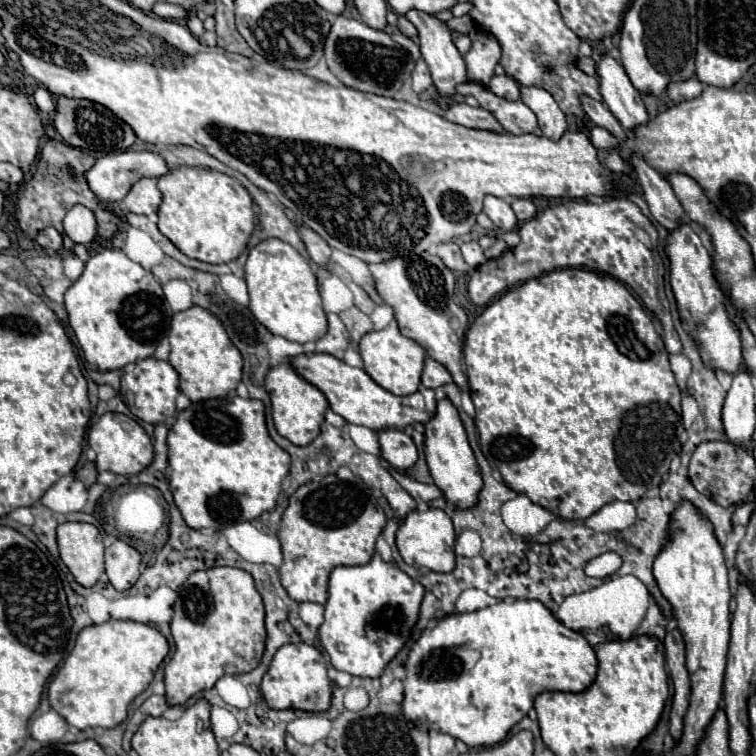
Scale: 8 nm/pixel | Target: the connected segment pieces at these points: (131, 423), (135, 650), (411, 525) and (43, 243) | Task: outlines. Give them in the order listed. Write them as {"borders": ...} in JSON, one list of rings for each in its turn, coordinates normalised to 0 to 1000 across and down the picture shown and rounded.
{"borders":[[[[138,546],[116,570],[116,589],[127,597],[127,620],[130,623],[148,623],[153,628],[180,628],[201,612],[204,594],[193,570],[183,562],[183,557],[156,549],[156,546]]],[[[140,821],[135,827],[119,827],[111,829],[103,837],[101,853],[85,880],[77,885],[71,898],[63,906],[63,927],[66,935],[85,948],[85,954],[101,964],[116,964],[116,962],[135,962],[135,964],[148,964],[156,956],[167,951],[169,943],[169,930],[183,922],[204,898],[204,890],[209,880],[217,874],[222,866],[225,856],[220,843],[206,835],[198,827],[177,824],[177,821]]],[[[574,671],[563,676],[548,673],[545,679],[537,681],[529,700],[524,702],[524,724],[540,747],[550,745],[553,750],[566,750],[582,758],[593,758],[595,753],[601,753],[601,742],[603,742],[601,716],[603,716],[603,705],[598,687],[585,673],[574,673]]],[[[61,300],[61,303],[56,303],[56,306],[50,308],[48,321],[50,321],[56,329],[77,332],[77,329],[82,329],[82,311],[79,311],[71,300]]]]}

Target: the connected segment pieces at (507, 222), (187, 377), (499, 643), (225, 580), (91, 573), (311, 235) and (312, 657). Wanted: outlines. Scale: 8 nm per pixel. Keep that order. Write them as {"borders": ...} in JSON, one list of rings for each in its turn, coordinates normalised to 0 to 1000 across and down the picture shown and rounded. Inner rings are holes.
{"borders":[[[[643,258],[643,263],[640,263],[640,282],[651,290],[651,295],[653,295],[656,303],[675,306],[675,303],[685,300],[685,290],[683,290],[675,269],[667,266],[667,263]]],[[[251,406],[228,419],[222,480],[238,496],[238,517],[254,530],[288,528],[310,517],[320,501],[320,470],[302,448],[294,427],[267,406]]],[[[659,795],[656,800],[648,800],[648,803],[640,803],[640,806],[632,806],[632,808],[624,808],[624,811],[595,811],[590,816],[585,816],[582,821],[577,821],[571,829],[563,829],[556,840],[553,848],[548,848],[548,853],[542,856],[542,864],[534,874],[534,888],[537,888],[537,896],[532,898],[532,906],[534,906],[534,927],[532,927],[532,946],[545,954],[553,964],[574,964],[574,967],[585,967],[585,970],[593,970],[598,972],[601,978],[608,978],[614,980],[619,988],[648,988],[648,985],[656,985],[661,980],[669,978],[672,967],[704,938],[706,933],[706,922],[717,914],[754,914],[754,917],[765,917],[765,914],[772,914],[788,896],[788,882],[791,882],[791,874],[788,874],[788,864],[783,858],[783,853],[767,840],[767,837],[759,837],[757,832],[746,829],[738,819],[733,819],[733,813],[714,798],[714,795]],[[601,856],[619,856],[619,858],[632,858],[635,861],[635,872],[630,874],[630,880],[614,890],[614,877],[606,866],[601,866]]],[[[312,750],[257,755],[235,776],[225,835],[233,861],[220,880],[220,930],[243,933],[254,919],[280,911],[294,893],[336,885],[349,864],[349,800],[331,758]]],[[[116,692],[77,694],[77,729],[85,747],[108,776],[124,776],[138,758],[135,708]]],[[[399,295],[394,298],[394,311],[397,311],[397,316],[402,319],[410,343],[418,345],[421,351],[434,351],[437,335],[439,335],[439,329],[434,327],[434,321],[431,321],[418,306],[413,306],[410,300],[405,300],[405,298],[399,298]]],[[[407,851],[373,853],[365,861],[354,888],[349,890],[344,911],[357,938],[402,938],[418,943],[418,940],[431,940],[437,935],[439,906],[431,890],[431,874],[426,864]]]]}

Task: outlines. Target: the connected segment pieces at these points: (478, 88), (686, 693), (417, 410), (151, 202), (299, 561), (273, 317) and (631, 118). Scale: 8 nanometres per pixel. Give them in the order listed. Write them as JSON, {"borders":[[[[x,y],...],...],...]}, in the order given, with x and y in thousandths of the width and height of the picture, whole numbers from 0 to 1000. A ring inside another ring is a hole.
{"borders":[[[[616,107],[603,115],[608,126],[627,126],[638,144],[646,144],[656,160],[667,168],[667,173],[688,179],[688,176],[704,176],[712,163],[709,152],[696,142],[688,131],[685,134],[669,134],[667,128],[653,126],[643,112],[632,107]]],[[[889,832],[881,837],[878,858],[881,858],[881,880],[892,906],[892,922],[886,938],[886,970],[897,980],[902,972],[902,948],[910,938],[910,922],[913,922],[913,898],[905,880],[907,858],[905,858],[905,845],[899,832]]],[[[434,467],[389,470],[381,475],[381,480],[399,501],[405,501],[415,512],[421,512],[429,520],[429,525],[434,528],[439,544],[452,549],[460,560],[481,562],[495,570],[513,567],[513,565],[534,567],[537,562],[545,562],[545,560],[563,560],[574,549],[574,541],[577,541],[574,515],[561,515],[561,520],[553,517],[540,525],[526,525],[526,522],[511,517],[508,512],[503,512],[500,507],[495,507],[492,499],[481,488],[463,485],[455,478],[450,478]]],[[[185,237],[183,242],[177,242],[177,247],[161,263],[161,269],[172,282],[204,287],[214,269],[214,255],[206,245],[206,237]]],[[[444,628],[402,639],[384,655],[368,702],[376,734],[376,745],[368,753],[373,776],[389,795],[429,800],[434,792],[437,755],[447,747],[484,747],[495,734],[495,718],[508,694],[511,681],[484,642],[458,639]]],[[[368,316],[341,321],[331,332],[323,356],[331,388],[331,411],[357,440],[392,454],[421,451],[434,440],[434,422],[426,409],[418,364],[386,324]]],[[[799,70],[788,81],[788,94],[794,107],[794,126],[823,168],[833,173],[841,165],[854,163],[857,149],[849,126],[833,110],[825,89],[807,70]]]]}

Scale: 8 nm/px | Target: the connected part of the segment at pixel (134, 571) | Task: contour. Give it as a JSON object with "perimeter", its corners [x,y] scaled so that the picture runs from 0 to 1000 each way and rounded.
{"perimeter":[[[151,716],[140,726],[140,761],[153,782],[172,779],[185,763],[185,731],[164,716]]]}

